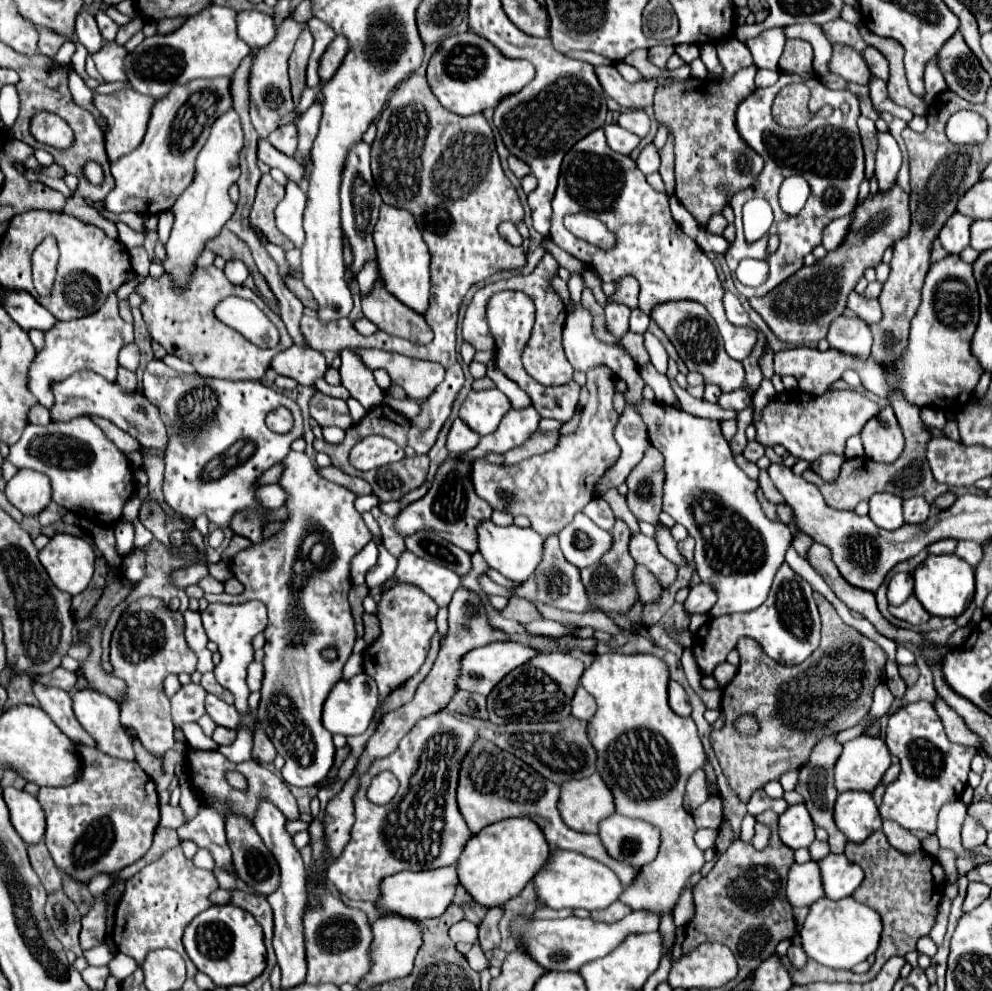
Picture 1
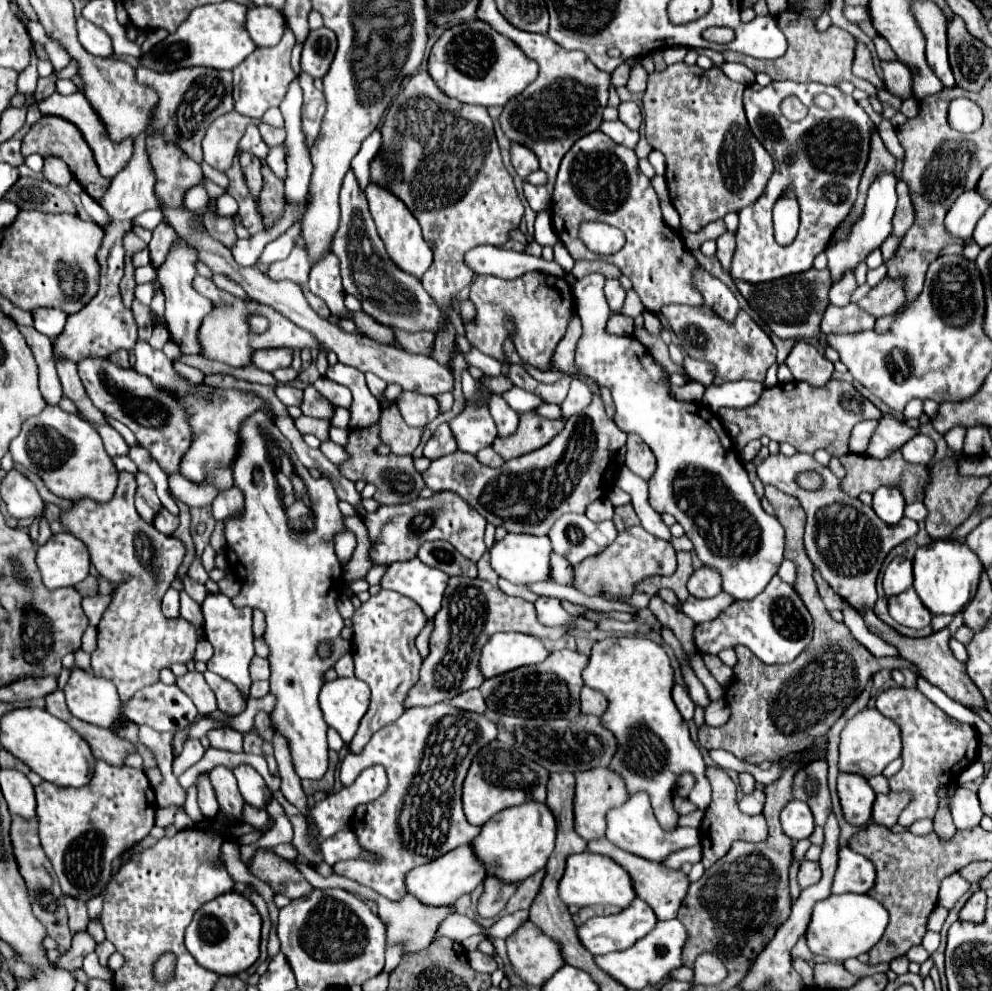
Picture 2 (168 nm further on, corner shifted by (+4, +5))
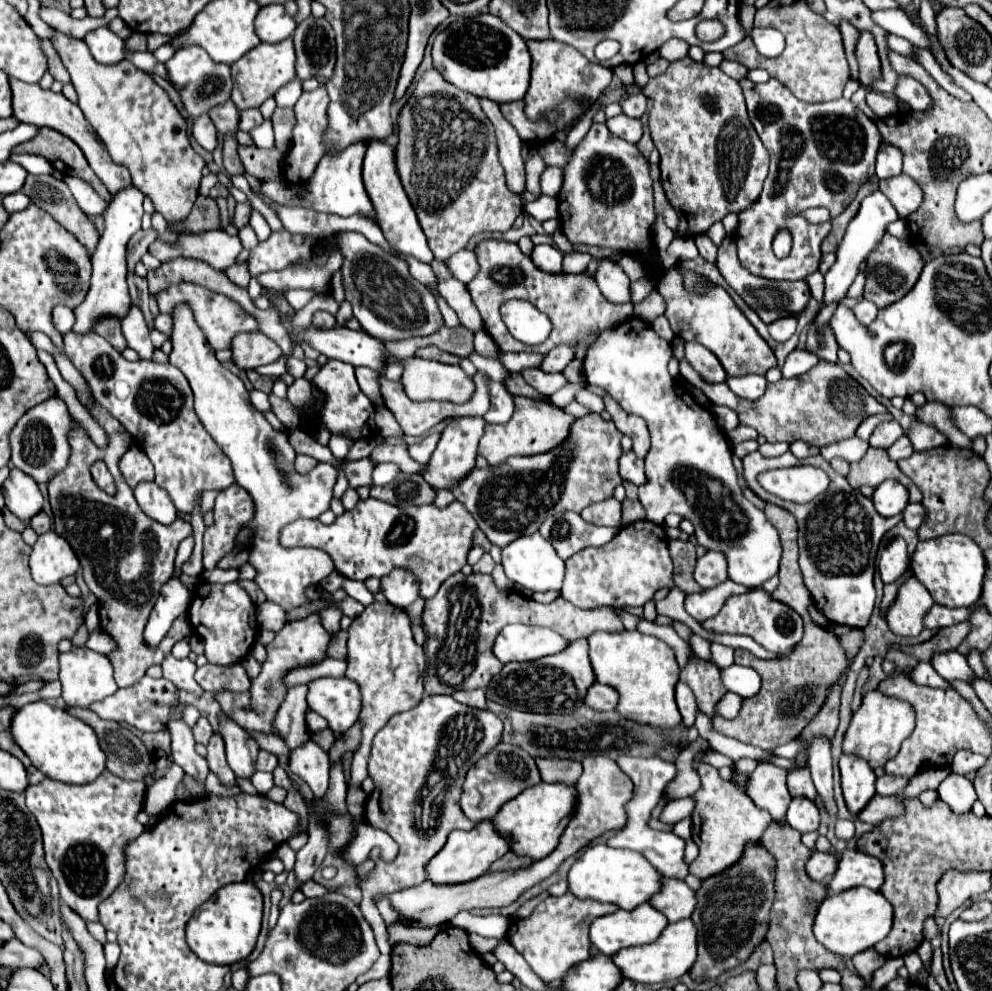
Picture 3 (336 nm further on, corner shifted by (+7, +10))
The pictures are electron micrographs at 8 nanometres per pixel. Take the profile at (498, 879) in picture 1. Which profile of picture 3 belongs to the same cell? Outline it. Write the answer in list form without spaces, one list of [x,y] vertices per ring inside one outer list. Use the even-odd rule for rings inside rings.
[[[539,782],[537,786],[525,788],[517,798],[509,800],[497,812],[493,822],[495,822],[497,830],[501,832],[501,836],[509,842],[513,852],[539,860],[557,848],[559,838],[561,838],[563,830],[567,828],[567,822],[571,822],[571,818],[573,818],[575,804],[577,804],[575,786],[569,786],[563,782],[555,782],[555,784]]]

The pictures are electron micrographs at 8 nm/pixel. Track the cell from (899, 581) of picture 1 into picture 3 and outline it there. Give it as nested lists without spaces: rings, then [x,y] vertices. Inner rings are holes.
[[[901,536],[893,538],[889,546],[883,550],[881,560],[879,560],[879,572],[885,584],[895,582],[909,566],[909,554],[907,554],[907,544]]]

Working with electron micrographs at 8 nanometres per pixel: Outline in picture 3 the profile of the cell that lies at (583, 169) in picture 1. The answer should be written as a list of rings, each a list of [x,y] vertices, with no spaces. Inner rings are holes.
[[[593,122],[565,166],[559,214],[561,230],[571,244],[607,246],[621,250],[621,254],[631,254],[637,260],[649,260],[653,250],[653,242],[649,240],[655,210],[647,158],[635,144],[613,136],[605,124]]]

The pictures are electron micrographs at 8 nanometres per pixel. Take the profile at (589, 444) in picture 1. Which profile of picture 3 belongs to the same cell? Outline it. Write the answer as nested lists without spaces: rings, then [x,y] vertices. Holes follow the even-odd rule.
[[[589,414],[573,422],[571,436],[555,450],[539,456],[509,458],[499,466],[483,470],[475,468],[453,488],[453,494],[471,512],[491,544],[503,548],[539,530],[547,518],[547,490],[559,490],[561,508],[571,512],[581,512],[589,504],[611,498],[615,486],[621,484],[617,466],[623,454],[621,438],[623,434],[613,422],[605,422],[599,414]]]

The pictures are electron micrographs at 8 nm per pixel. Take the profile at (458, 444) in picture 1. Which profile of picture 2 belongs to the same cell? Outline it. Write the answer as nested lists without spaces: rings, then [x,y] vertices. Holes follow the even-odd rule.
[[[442,423],[436,433],[430,437],[430,441],[426,443],[424,447],[424,457],[428,459],[438,459],[442,455],[448,455],[448,453],[454,453],[458,447],[456,447],[456,441],[452,439],[452,429],[448,423]]]

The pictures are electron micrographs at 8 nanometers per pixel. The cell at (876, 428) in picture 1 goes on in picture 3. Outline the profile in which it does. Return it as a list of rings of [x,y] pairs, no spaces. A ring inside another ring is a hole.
[[[895,420],[881,422],[881,424],[873,430],[873,434],[871,434],[871,438],[869,438],[869,444],[871,444],[873,448],[889,448],[889,446],[891,446],[895,440],[899,440],[903,434],[905,434],[905,432],[903,432],[903,428],[899,426],[899,422],[895,422]]]

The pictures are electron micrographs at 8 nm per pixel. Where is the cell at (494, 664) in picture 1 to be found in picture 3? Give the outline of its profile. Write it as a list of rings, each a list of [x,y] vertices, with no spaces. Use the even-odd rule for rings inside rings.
[[[511,624],[499,632],[493,652],[503,664],[527,662],[527,660],[537,660],[543,656],[557,654],[565,650],[567,644],[569,640],[565,640],[555,630],[547,630],[541,626]]]

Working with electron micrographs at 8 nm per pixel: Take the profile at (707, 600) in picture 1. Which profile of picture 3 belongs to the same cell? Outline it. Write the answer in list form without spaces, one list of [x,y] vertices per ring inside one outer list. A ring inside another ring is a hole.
[[[707,550],[705,556],[701,556],[697,560],[693,576],[703,588],[713,588],[713,586],[721,584],[723,580],[727,580],[725,554],[721,554],[719,550]]]

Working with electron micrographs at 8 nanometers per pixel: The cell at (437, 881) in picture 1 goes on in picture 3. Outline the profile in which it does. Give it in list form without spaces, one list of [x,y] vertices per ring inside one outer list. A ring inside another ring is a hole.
[[[491,820],[475,824],[471,830],[453,830],[449,834],[447,844],[441,848],[441,852],[429,862],[427,866],[427,878],[437,884],[463,884],[471,878],[477,878],[489,870],[489,866],[501,858],[505,852],[509,852],[509,842],[501,838],[499,830]]]

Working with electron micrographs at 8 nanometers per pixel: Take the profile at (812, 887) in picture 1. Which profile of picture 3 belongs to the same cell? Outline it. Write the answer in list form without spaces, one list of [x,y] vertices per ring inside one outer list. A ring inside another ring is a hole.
[[[813,852],[813,856],[807,862],[807,874],[817,880],[829,880],[831,874],[835,874],[837,870],[837,856],[831,852]]]

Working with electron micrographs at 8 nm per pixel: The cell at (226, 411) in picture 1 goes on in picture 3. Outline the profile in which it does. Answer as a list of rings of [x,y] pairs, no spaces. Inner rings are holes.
[[[131,302],[129,314],[125,314],[125,318],[121,318],[121,328],[123,328],[123,336],[127,340],[127,346],[133,348],[141,356],[141,360],[151,360],[155,348],[149,340],[149,328],[147,328],[143,312],[137,304]]]

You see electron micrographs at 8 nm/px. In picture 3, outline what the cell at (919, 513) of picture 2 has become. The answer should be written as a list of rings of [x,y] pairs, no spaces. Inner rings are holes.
[[[909,504],[903,510],[903,522],[905,522],[907,528],[919,530],[919,526],[923,524],[923,520],[925,520],[925,508],[921,504]]]

